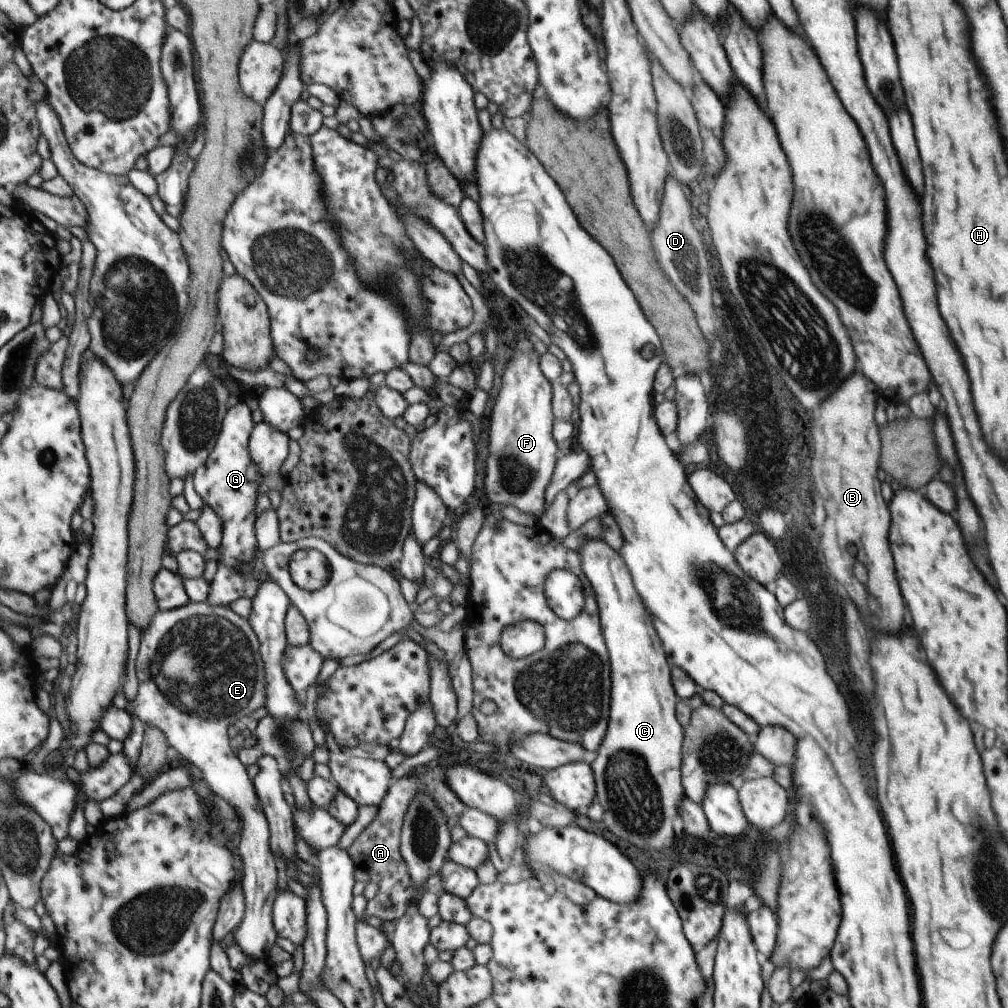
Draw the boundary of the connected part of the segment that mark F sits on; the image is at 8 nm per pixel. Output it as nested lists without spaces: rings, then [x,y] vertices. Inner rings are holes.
[[[519,331],[515,343],[513,355],[506,363],[501,375],[501,387],[496,392],[489,416],[488,432],[488,456],[485,460],[484,488],[483,492],[489,502],[499,506],[515,506],[519,512],[532,514],[537,522],[539,514],[543,512],[543,492],[550,483],[551,470],[555,462],[555,441],[551,438],[551,404],[552,386],[550,381],[539,368],[538,356],[533,352],[531,344],[525,340],[525,336]]]

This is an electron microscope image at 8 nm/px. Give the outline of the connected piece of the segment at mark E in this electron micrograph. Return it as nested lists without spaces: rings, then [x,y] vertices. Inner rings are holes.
[[[190,602],[187,606],[181,607],[180,609],[173,609],[170,611],[159,611],[154,616],[153,622],[148,629],[143,630],[143,636],[141,636],[141,644],[139,646],[139,654],[136,660],[137,668],[137,679],[139,680],[139,692],[137,698],[133,701],[126,702],[125,709],[131,715],[140,718],[148,724],[158,726],[163,732],[166,732],[167,738],[170,741],[170,746],[177,750],[179,757],[183,758],[186,762],[193,763],[195,766],[201,768],[204,774],[204,780],[208,786],[222,796],[228,803],[231,803],[240,814],[244,833],[242,834],[242,843],[237,849],[242,854],[244,860],[244,879],[241,884],[246,896],[246,915],[245,920],[241,923],[241,926],[236,930],[234,940],[237,944],[247,953],[247,956],[253,958],[253,963],[261,963],[266,959],[269,959],[269,948],[273,944],[278,944],[277,939],[280,937],[274,923],[274,904],[276,898],[280,895],[279,892],[279,870],[277,870],[277,860],[275,860],[275,853],[271,846],[270,840],[272,837],[270,831],[270,822],[266,817],[266,813],[263,812],[258,792],[256,791],[254,780],[249,778],[247,774],[246,764],[239,758],[239,754],[236,753],[233,745],[241,737],[245,735],[245,721],[249,719],[249,716],[253,716],[253,712],[257,712],[259,708],[266,708],[266,694],[267,694],[267,675],[266,675],[266,664],[262,657],[260,640],[255,632],[251,621],[248,618],[242,617],[237,614],[231,607],[222,607],[217,605],[211,605],[209,602],[193,603]]]

